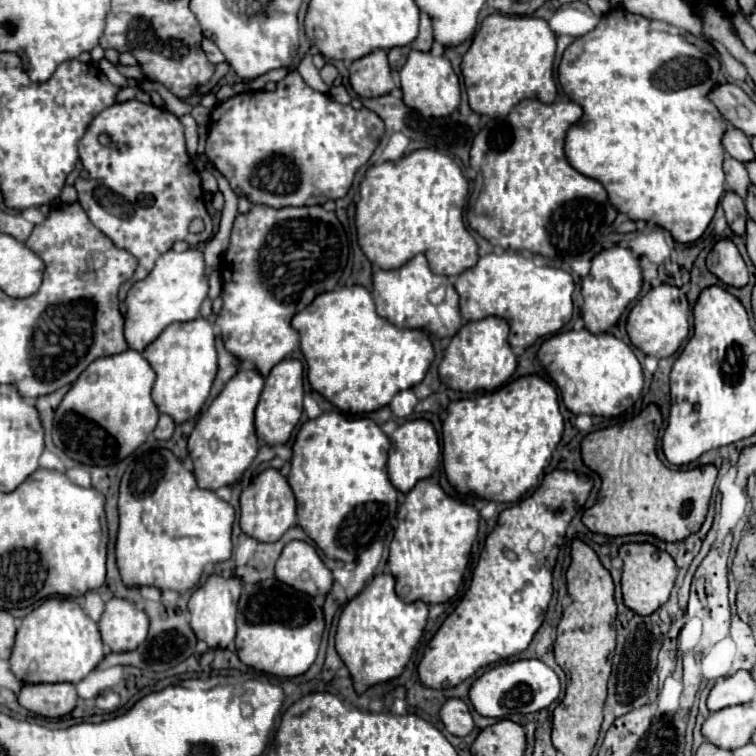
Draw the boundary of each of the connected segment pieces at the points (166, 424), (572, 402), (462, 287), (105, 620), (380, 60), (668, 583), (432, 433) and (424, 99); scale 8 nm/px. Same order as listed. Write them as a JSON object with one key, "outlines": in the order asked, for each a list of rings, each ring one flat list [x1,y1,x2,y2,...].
{"outlines":[[[160,414,158,426,156,426,156,430,154,430,154,436,156,436,158,440,168,440,168,438,172,436,174,428,176,428,176,422,174,422,168,414]],[[570,330,550,336,538,350,538,360,562,392,566,408,574,414,616,416,634,406,642,394,644,374,628,344,612,334]],[[518,252,486,254,476,266,464,270,454,288,460,296,460,312,468,320,482,320,486,316,500,316,510,324,510,346,528,348,536,340,560,332,572,318,574,280,568,272,536,266,530,258]],[[112,598,98,622,104,644,112,652,134,650,146,640,150,620,126,598]],[[374,50,350,66,350,84,362,98,384,96,394,88,386,50]],[[624,544,618,556,622,558,622,600,626,608,632,608,640,616,650,616,668,602,670,590,676,580,676,564,668,552,660,552,650,544]],[[418,418,418,420,408,420,402,426,398,426,396,432,390,436,390,440,392,440,392,446,390,446,390,456,388,456,388,476,394,488,406,494,408,490,414,488,418,480,424,480,434,472,440,458,438,434,428,420]],[[412,50,400,70,400,82,406,106,424,116,450,116,460,104,460,80,446,56,432,56,430,52]]]}

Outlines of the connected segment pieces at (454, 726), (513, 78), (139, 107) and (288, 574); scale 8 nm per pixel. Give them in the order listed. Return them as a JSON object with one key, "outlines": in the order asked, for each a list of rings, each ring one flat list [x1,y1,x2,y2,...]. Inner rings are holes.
{"outlines":[[[450,698,440,708,440,718,446,726,446,730,454,736,468,736,474,728,472,714,468,706,460,698]],[[500,12,486,16,462,58,462,76,470,108,478,114,500,118,524,98,536,98,544,104,554,102,558,92,552,70,554,54,556,34,546,20,534,16,506,16]],[[138,100,116,102,114,106,102,110,92,120,86,134,78,142,78,156,80,156,84,174,86,174,74,182,80,206,84,208,84,212,92,220,92,224,104,236,108,236,118,248,128,250,138,260,136,276,132,276,132,280,128,280,120,288,120,300,126,298,126,294,134,282,144,280,150,274,150,270,154,268,154,262,164,252,170,250,172,242,184,240,188,244,204,244,212,236,212,220,204,206,200,176,198,176,196,168,192,166,190,156,186,152,184,128,182,128,178,116,174,116,172,112,158,108,158,106,138,102],[100,134,110,136,112,142,106,146,100,144,98,142],[194,218,202,218,202,222,204,222,204,230,198,234,192,234,188,230,188,226]],[[292,540,284,546,276,562,276,578,310,596,326,594,332,586,332,572,316,548,304,540]]]}

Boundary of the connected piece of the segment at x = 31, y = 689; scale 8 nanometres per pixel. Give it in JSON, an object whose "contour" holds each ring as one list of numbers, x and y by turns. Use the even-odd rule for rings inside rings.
{"contour":[[56,682,56,684,22,684,18,692,18,702,26,710,48,716,48,718,58,718,76,706,76,688,74,684,68,682]]}

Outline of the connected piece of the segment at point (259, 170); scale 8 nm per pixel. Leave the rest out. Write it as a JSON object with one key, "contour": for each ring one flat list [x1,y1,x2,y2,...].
{"contour":[[298,70,278,82,274,92,248,90,220,102,212,110,206,156,226,176,236,196,246,196,252,204,270,208,316,206,326,200,344,198,354,182,356,170,366,164,384,136,384,122,368,108,352,108,336,102,330,94,310,88]]}

